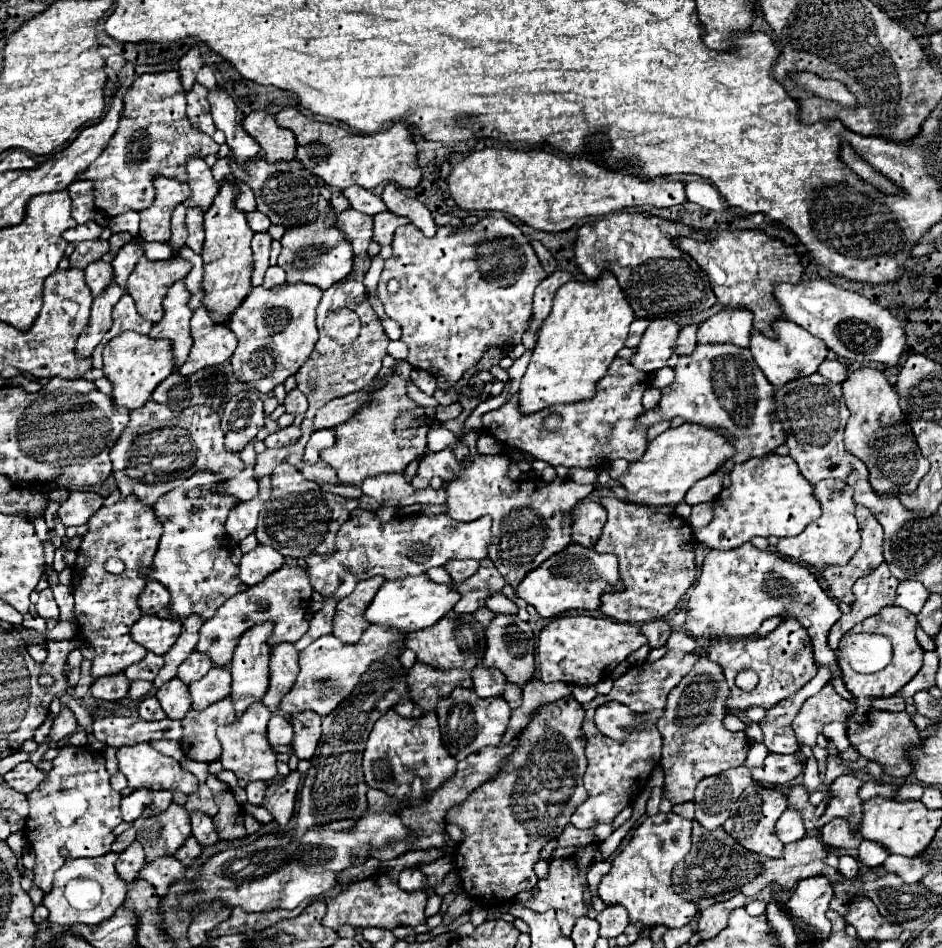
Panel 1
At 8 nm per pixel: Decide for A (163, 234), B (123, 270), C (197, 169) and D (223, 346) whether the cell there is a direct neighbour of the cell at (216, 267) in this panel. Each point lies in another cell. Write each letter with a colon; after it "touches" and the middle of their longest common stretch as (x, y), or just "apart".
A: apart
B: apart
C: touches (213, 199)
D: touches (211, 316)

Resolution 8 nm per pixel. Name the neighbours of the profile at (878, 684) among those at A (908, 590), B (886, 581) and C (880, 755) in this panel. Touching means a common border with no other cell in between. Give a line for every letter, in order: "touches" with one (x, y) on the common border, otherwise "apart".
A: touches (905, 609)
B: touches (873, 615)
C: touches (861, 722)

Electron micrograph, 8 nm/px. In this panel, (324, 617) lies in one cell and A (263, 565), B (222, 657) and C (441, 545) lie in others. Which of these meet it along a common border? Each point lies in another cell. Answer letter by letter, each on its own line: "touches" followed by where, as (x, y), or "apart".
A: apart
B: touches (303, 634)
C: touches (331, 596)

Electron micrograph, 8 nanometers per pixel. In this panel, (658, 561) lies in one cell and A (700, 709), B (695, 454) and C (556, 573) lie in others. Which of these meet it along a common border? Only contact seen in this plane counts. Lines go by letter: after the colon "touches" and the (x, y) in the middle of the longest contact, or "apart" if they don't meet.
A: apart
B: touches (636, 503)
C: touches (619, 574)

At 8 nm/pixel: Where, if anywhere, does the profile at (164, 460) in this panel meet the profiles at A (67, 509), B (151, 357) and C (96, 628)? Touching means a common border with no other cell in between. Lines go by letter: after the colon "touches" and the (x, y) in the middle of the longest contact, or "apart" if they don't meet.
A: apart
B: touches (141, 406)
C: touches (136, 496)

